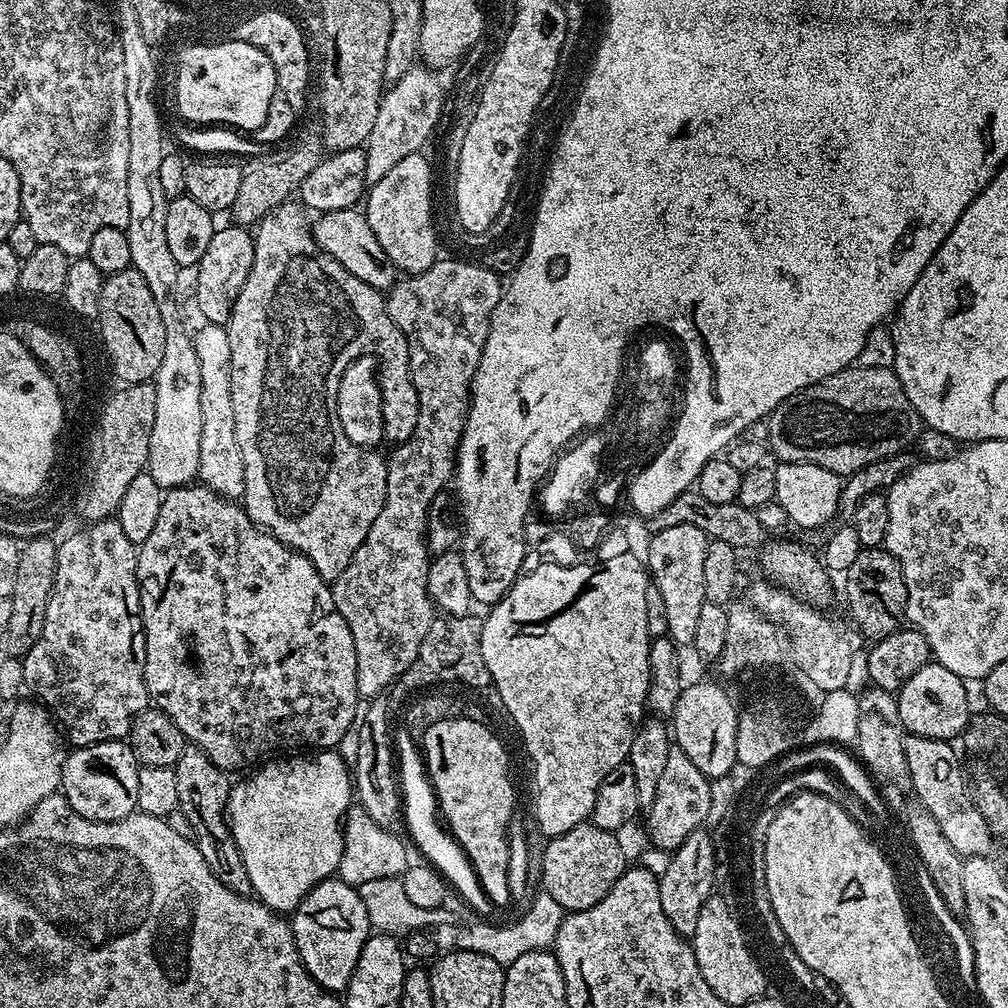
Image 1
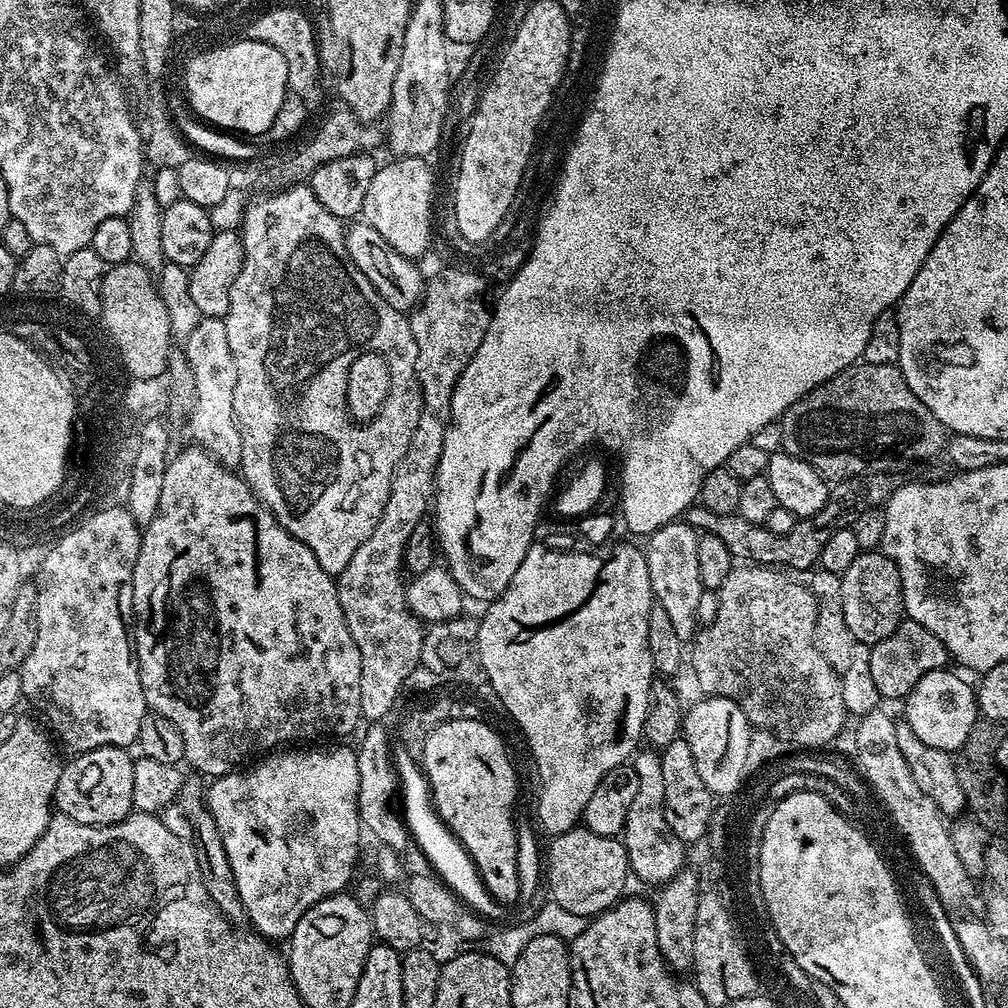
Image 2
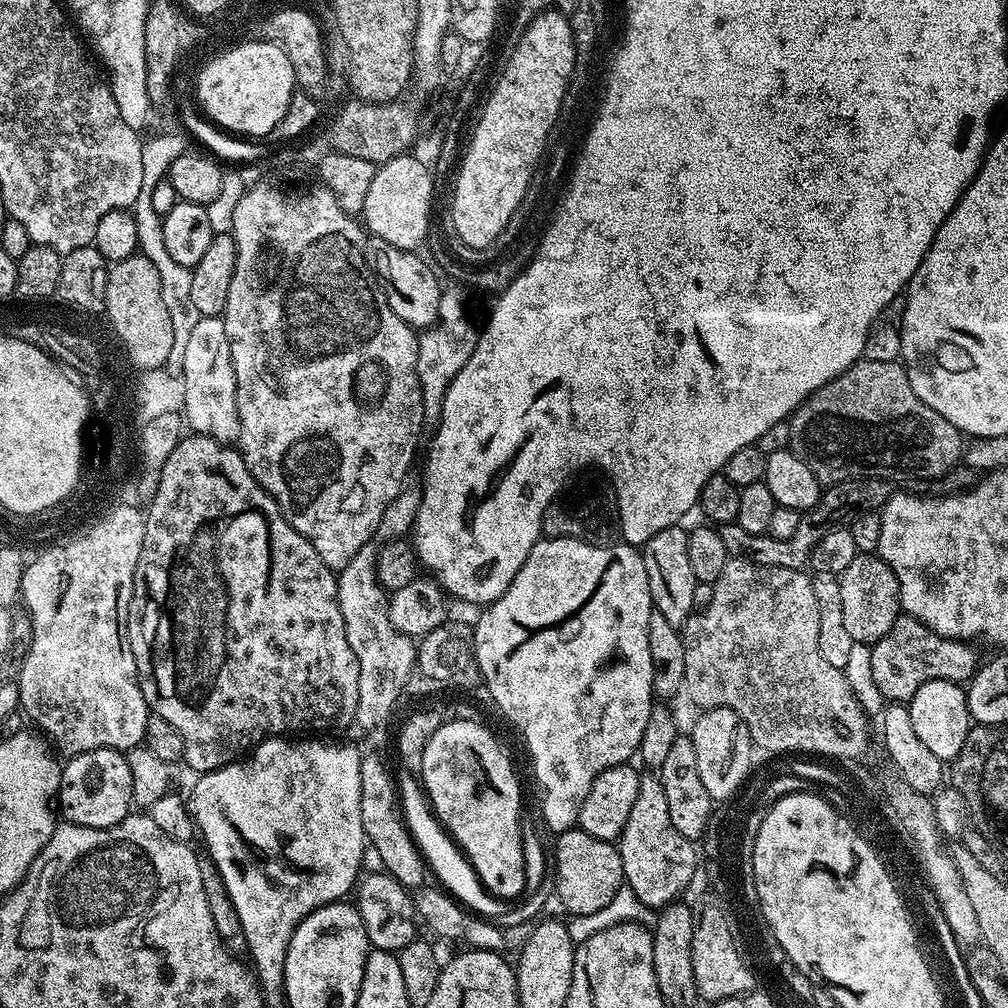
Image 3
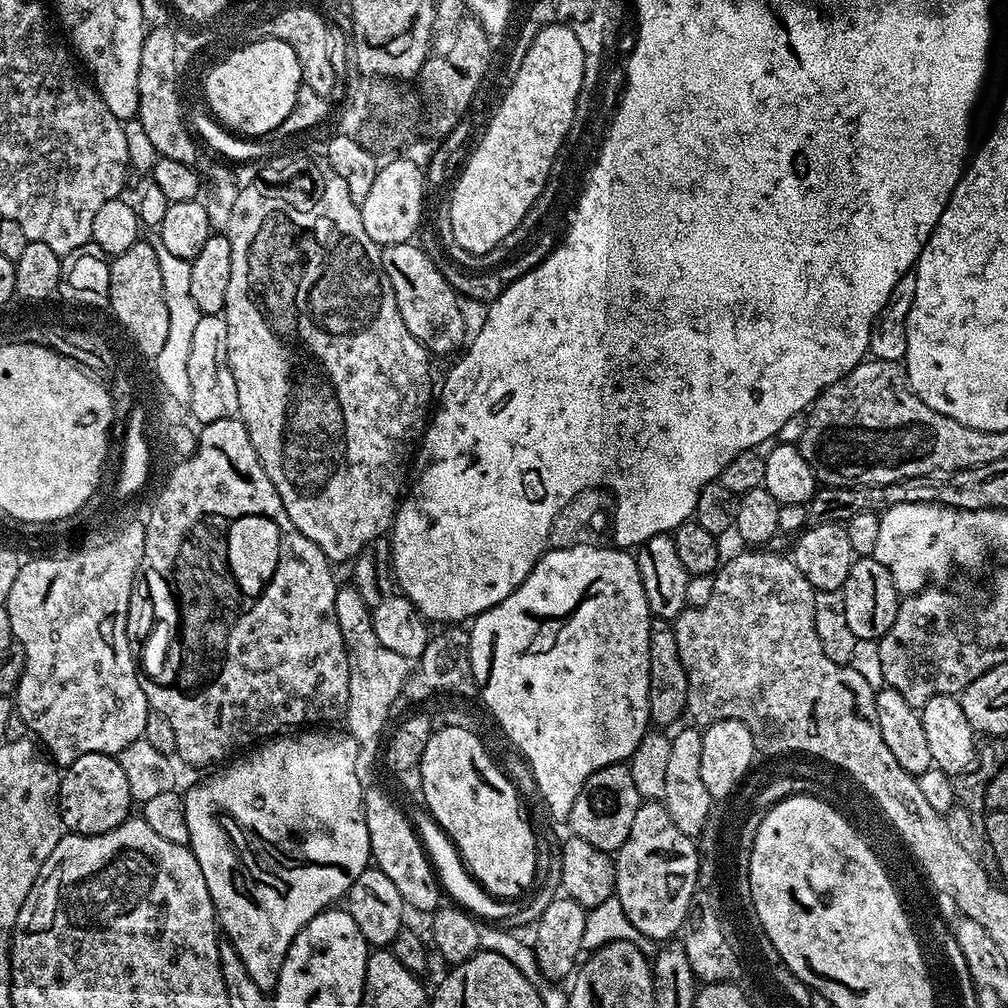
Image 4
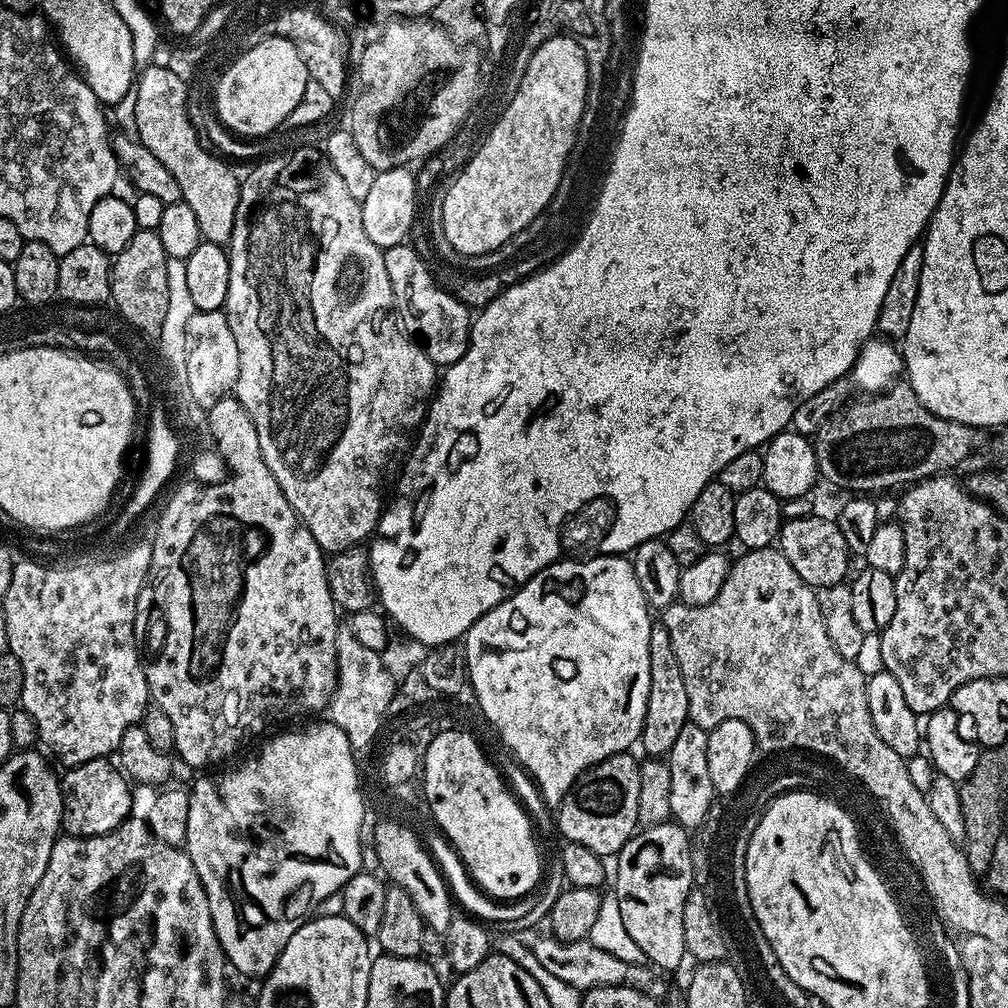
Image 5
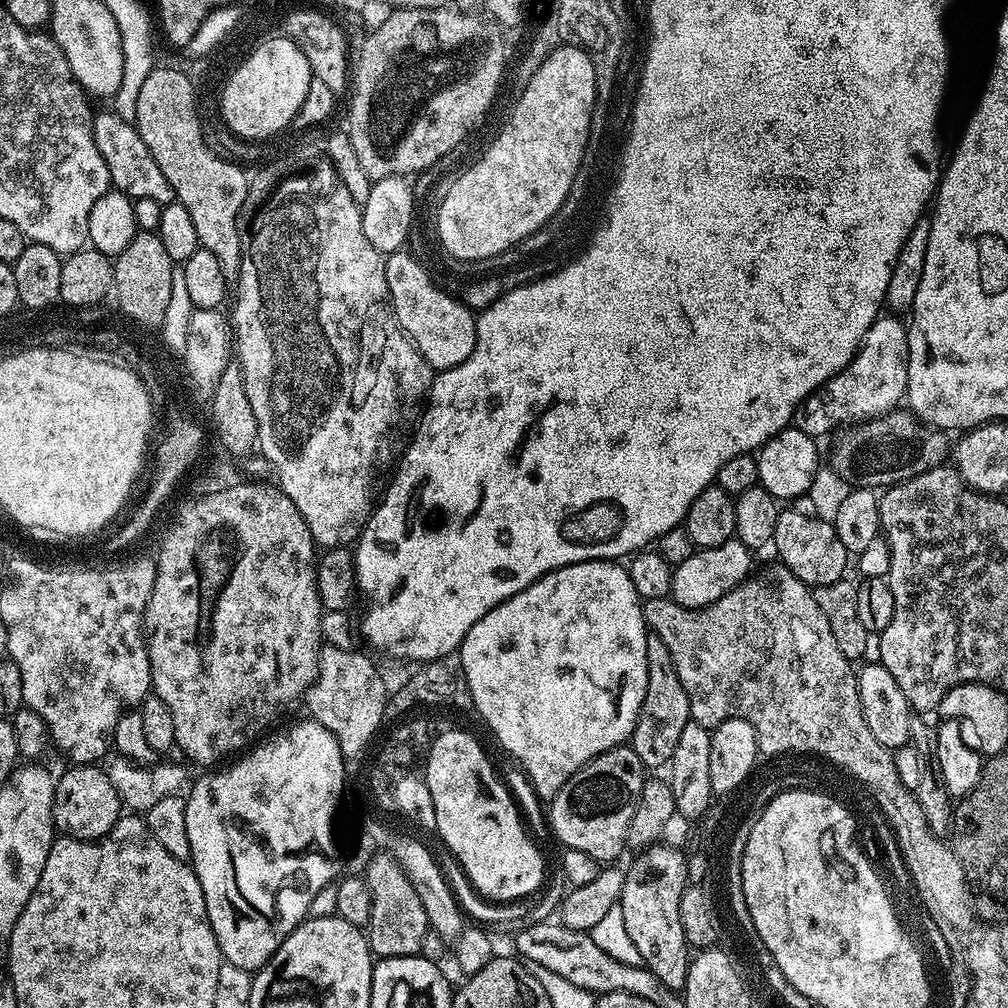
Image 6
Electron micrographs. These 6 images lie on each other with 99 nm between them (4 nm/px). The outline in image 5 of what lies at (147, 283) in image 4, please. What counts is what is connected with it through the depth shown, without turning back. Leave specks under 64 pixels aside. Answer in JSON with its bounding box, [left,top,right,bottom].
[111,228,169,332]

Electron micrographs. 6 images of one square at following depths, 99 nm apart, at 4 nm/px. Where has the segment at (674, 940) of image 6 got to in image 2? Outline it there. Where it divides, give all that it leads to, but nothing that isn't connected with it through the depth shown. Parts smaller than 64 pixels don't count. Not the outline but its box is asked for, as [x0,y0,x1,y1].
[622,751,686,886]

